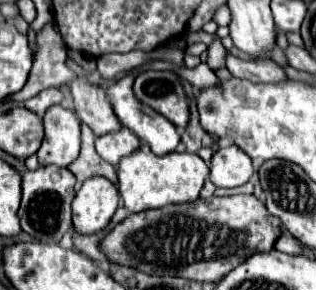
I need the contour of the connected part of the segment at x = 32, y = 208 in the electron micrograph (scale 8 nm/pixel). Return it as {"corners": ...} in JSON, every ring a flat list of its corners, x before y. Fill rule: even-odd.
{"corners":[[58,165,40,167,36,171,28,171,22,177,22,203,20,203,20,223,22,231,34,237,36,241,44,243,58,243,62,235,72,229,72,213,70,203,74,199,74,185,76,177]]}

